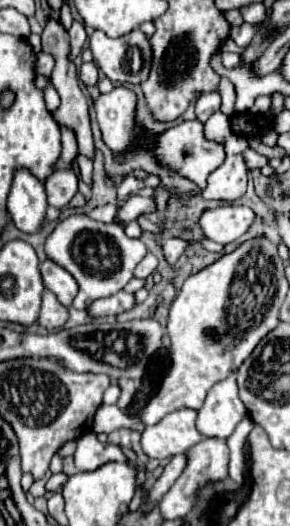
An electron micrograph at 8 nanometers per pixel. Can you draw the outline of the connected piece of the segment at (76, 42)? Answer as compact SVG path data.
M74 22L72 28L68 30L68 36L70 36L70 60L76 58L82 50L84 50L84 42L86 42L86 32L84 32L84 24L78 24Z

